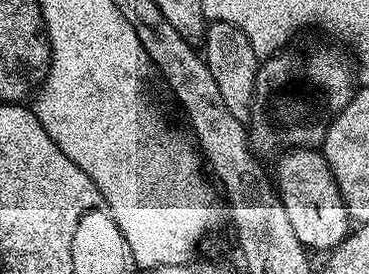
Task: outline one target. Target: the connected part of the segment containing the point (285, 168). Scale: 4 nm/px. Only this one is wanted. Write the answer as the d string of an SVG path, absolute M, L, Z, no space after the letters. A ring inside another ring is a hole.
M293 147L285 152L276 158L275 188L287 211L291 228L295 230L295 235L299 235L299 243L305 246L306 250L332 251L349 236L351 218L324 152L317 150L316 153L313 147Z

